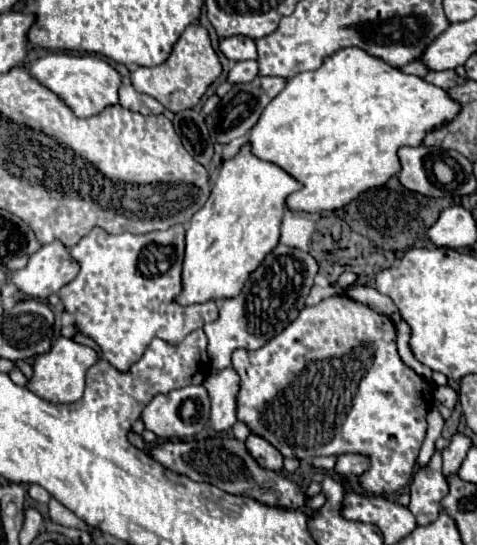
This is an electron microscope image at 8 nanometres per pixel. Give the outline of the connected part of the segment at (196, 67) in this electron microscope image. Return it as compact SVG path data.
M191 24L185 28L185 32L179 36L175 42L171 56L153 68L137 68L131 74L131 82L137 88L137 92L145 92L159 100L167 110L171 112L181 112L185 108L195 108L209 88L213 80L219 78L221 74L221 62L217 58L217 52L211 48L209 34L201 24Z

